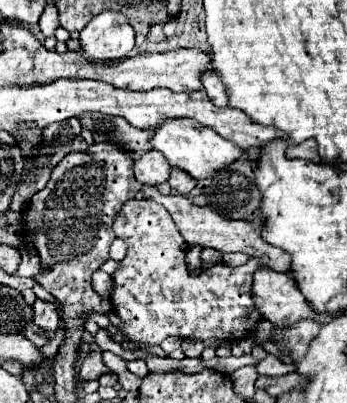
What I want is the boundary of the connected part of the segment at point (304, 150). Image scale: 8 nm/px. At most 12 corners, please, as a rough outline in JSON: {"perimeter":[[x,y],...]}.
{"perimeter":[[307,139],[301,145],[289,145],[289,159],[313,161],[317,143]]}

